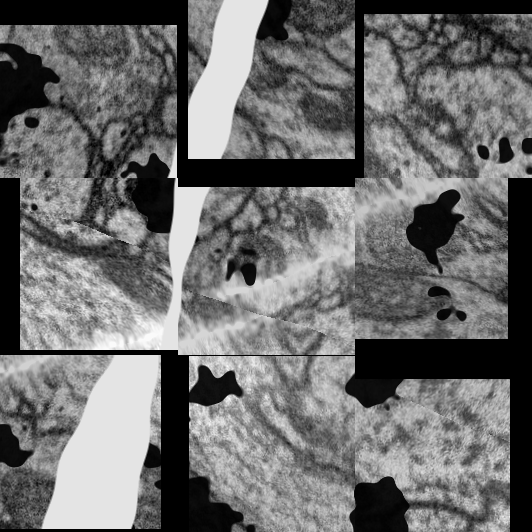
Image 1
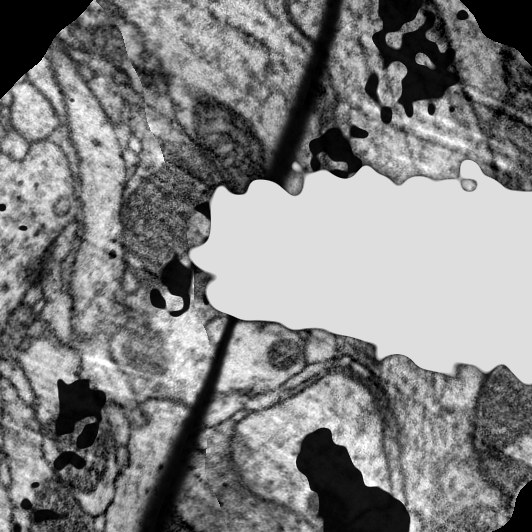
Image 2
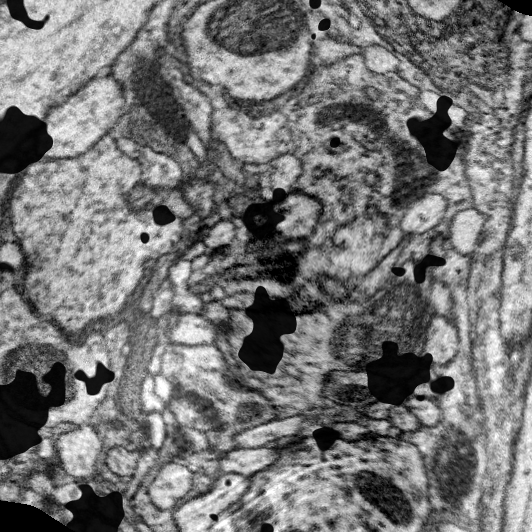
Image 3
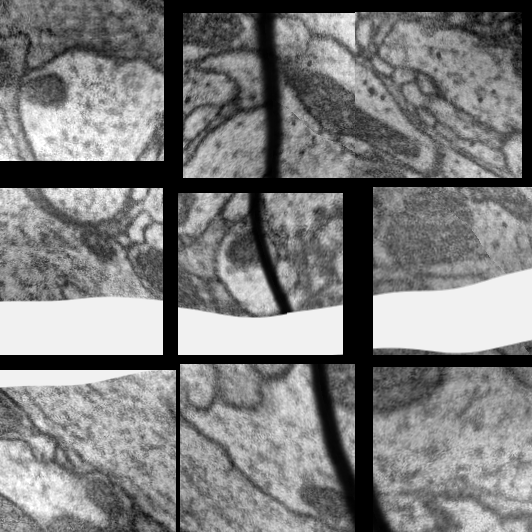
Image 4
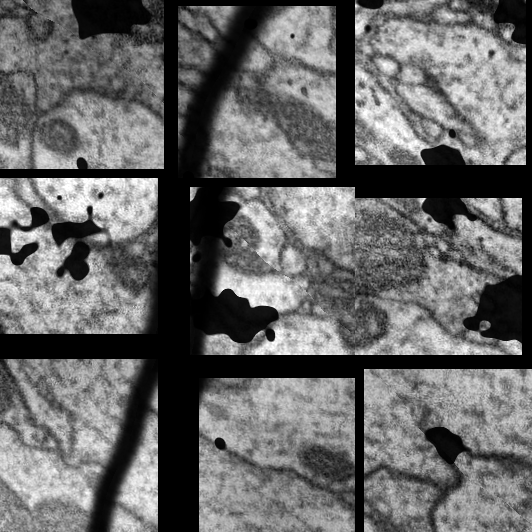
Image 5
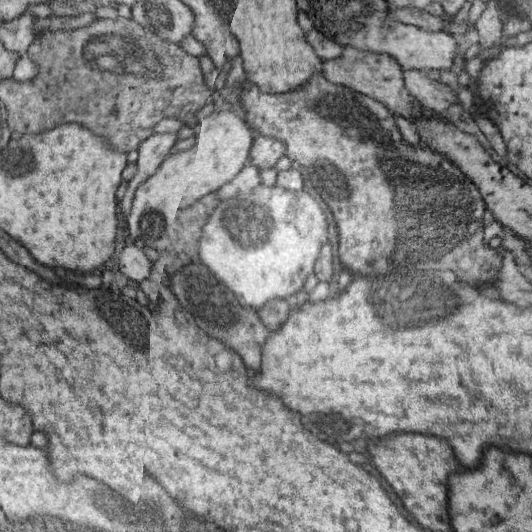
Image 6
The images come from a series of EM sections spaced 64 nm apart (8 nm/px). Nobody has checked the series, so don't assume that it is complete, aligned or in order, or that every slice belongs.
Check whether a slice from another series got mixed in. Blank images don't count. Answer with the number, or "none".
3

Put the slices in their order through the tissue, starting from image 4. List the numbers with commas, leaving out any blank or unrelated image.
4, 5, 1, 2, 6

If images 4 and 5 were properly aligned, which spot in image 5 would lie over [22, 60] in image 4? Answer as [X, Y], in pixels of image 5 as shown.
[28, 100]

